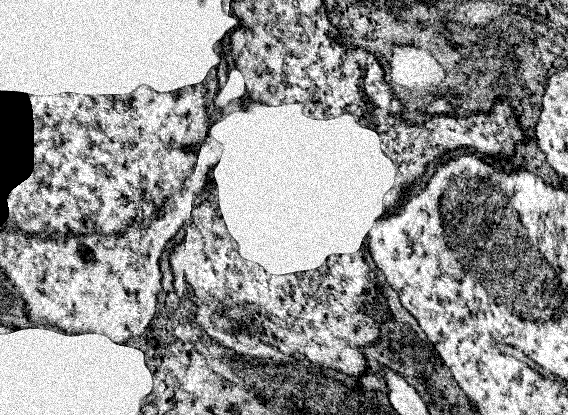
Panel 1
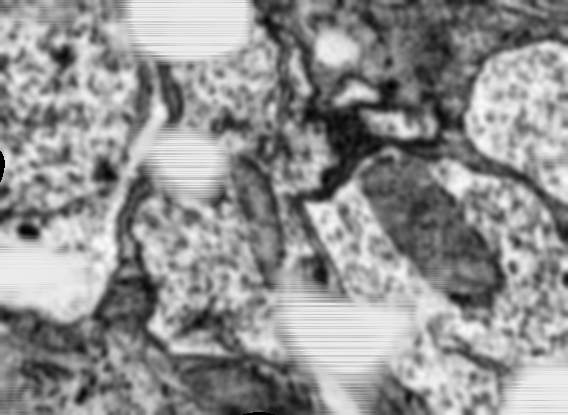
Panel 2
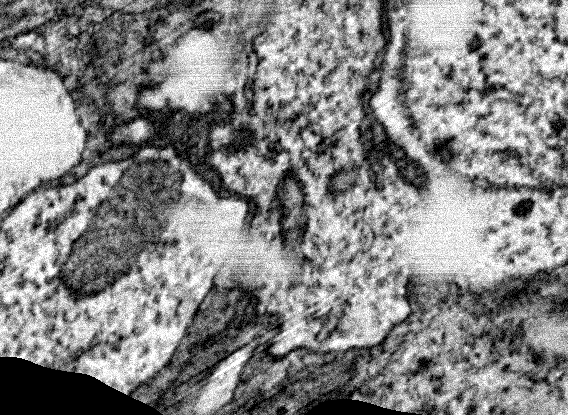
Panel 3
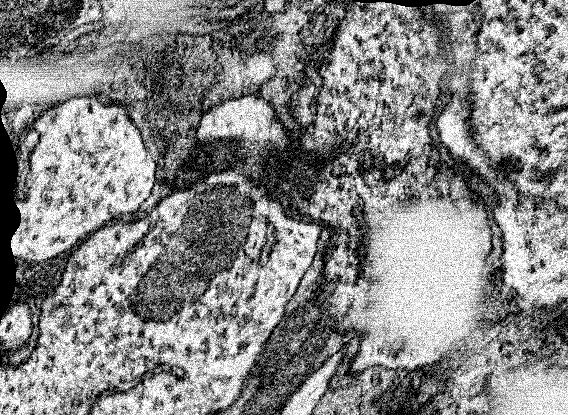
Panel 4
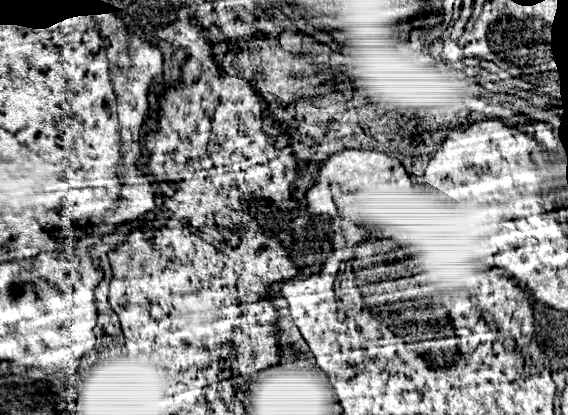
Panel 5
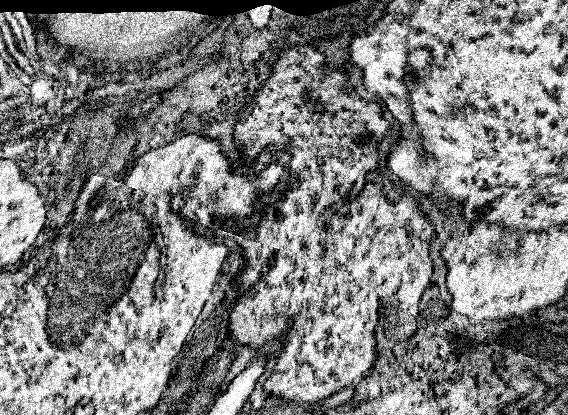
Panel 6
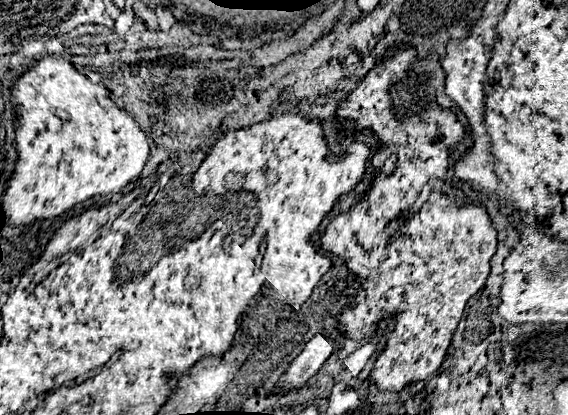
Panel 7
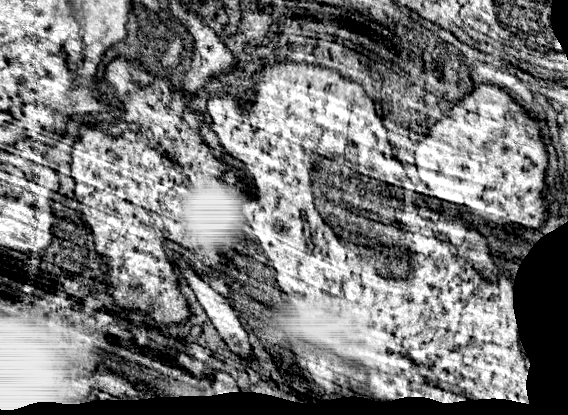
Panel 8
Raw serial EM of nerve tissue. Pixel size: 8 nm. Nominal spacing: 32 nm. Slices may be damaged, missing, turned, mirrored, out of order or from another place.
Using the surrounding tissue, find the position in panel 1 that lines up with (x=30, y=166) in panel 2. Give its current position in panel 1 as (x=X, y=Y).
(x=88, y=181)

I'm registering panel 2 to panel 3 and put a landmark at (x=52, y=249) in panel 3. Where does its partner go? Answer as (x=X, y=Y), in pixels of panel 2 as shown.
(x=503, y=245)

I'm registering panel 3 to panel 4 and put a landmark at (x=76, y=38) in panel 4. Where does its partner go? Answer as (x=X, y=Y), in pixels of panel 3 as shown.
(x=8, y=5)

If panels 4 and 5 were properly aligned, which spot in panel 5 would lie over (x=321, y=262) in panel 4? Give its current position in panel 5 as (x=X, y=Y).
(x=284, y=321)

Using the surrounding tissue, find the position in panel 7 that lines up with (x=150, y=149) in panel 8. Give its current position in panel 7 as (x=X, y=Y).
(x=425, y=213)

